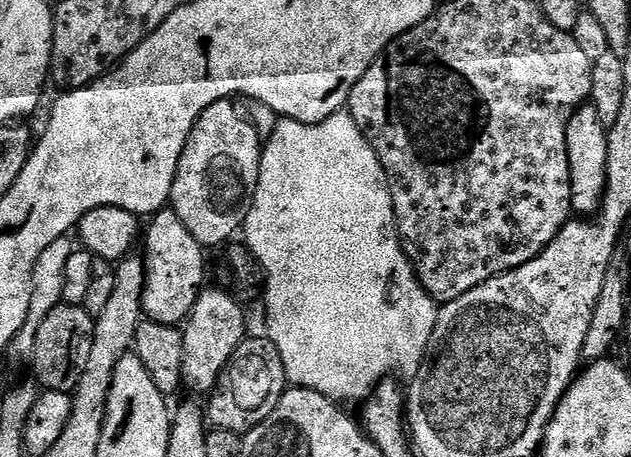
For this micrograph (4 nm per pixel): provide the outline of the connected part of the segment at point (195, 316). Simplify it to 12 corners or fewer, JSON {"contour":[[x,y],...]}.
{"contour":[[202,288],[183,322],[183,385],[213,392],[247,337],[242,302]]}

